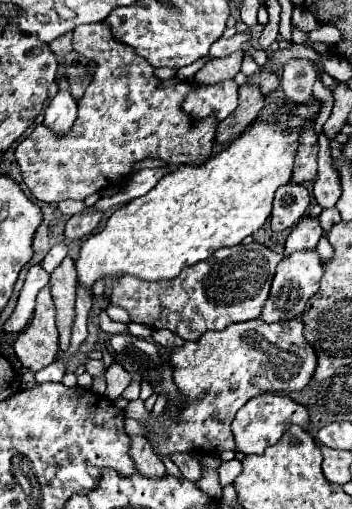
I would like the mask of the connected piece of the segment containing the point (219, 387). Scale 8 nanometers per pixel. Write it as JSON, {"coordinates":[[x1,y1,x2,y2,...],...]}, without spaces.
{"coordinates":[[261,319,233,323,223,331,207,331,199,341,185,343,179,349,173,349,167,361,173,367,173,381,181,393,181,407,177,407,177,415,171,413,171,407,165,407,161,415,153,415,149,411,147,425,145,421,125,419,125,429,129,435,141,435,153,441,153,449,163,457,171,457,173,453,199,453,199,455,219,455,221,451,237,451,231,421,235,413,253,397,263,393,285,393,285,391,301,391,309,379,313,377,317,359,315,351,303,337,303,321,291,319,289,323,263,323]]}

